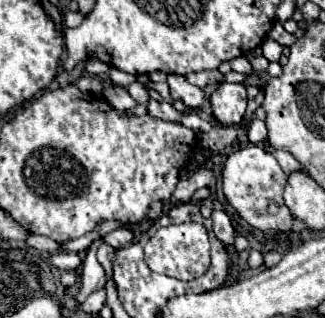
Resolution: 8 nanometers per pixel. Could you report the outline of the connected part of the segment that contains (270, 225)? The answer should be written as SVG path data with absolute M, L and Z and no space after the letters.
M248 145L226 159L222 169L222 191L226 195L226 201L234 207L234 211L254 229L260 229L264 233L292 231L294 219L282 199L286 179L288 175L280 169L272 153L264 151L258 145Z

